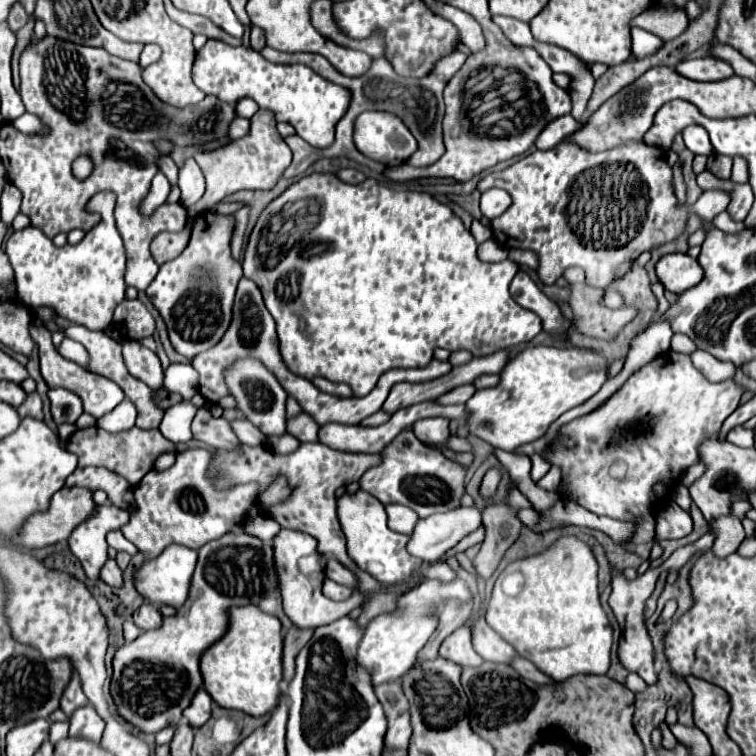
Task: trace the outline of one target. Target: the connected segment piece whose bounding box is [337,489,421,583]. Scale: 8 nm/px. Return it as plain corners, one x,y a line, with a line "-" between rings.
361,489
357,493
345,493
337,499
337,517
343,527
345,539
347,539
347,553
349,557
367,573
371,573
381,583
397,583
401,579
407,579
415,567
421,565
421,561
407,553
405,545
409,541
407,535
395,533
387,527
387,513
381,501
371,497
369,493
363,493

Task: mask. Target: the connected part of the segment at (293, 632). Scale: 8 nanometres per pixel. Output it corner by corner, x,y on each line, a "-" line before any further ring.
291,627
283,639
283,669
285,669
285,683
293,679
295,669
295,657
303,649
303,645
311,639
313,629
297,629

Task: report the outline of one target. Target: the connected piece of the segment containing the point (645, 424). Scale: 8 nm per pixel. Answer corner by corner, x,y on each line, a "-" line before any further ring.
667,351
649,365
641,367
637,373
633,373
625,381
625,385
597,411
591,411
589,415
567,423
559,431
573,437
573,449
563,449
557,445
557,441
553,441
541,455
545,455
551,465
561,467
563,477
567,477
565,497
569,501
575,501
597,515
607,515
621,521
635,521
637,531
631,541
651,541
655,537
653,505
657,503
651,487
655,485
655,481
663,481
669,489
679,483
681,473
685,473
691,465
699,461
699,443
721,429
723,421
737,409
741,395
743,389
735,381
729,379
723,383
711,383
693,367
689,355

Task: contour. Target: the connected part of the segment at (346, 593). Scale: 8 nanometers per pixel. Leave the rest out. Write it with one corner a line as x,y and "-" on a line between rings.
325,579
325,583
323,583
323,593
325,593
325,597
329,597
329,599
333,599
333,601
345,601
345,599
349,599
351,597
351,589
349,587
345,587
345,585
337,585
335,581
331,581
331,579

